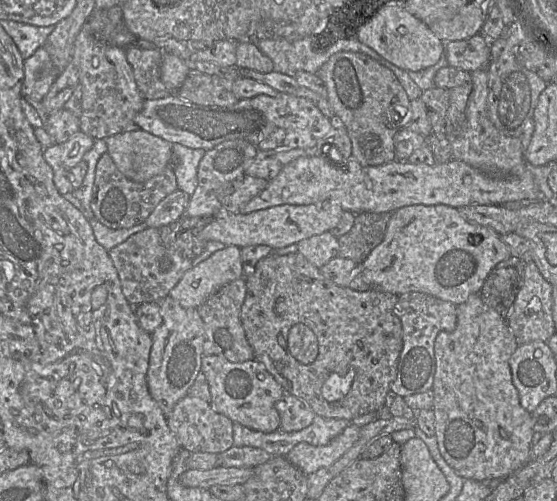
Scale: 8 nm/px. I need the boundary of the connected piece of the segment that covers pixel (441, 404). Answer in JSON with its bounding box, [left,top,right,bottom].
[435,294,533,480]

